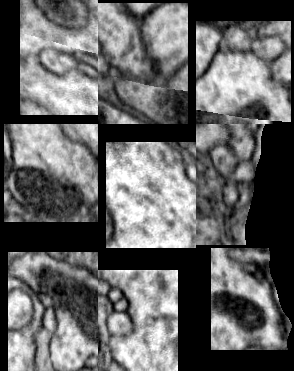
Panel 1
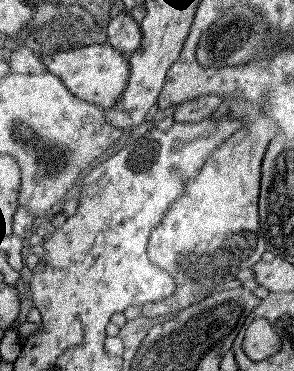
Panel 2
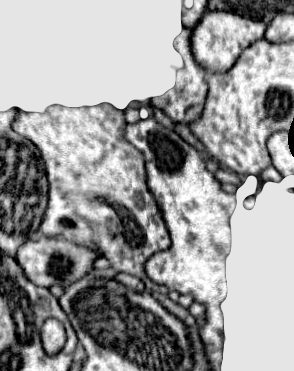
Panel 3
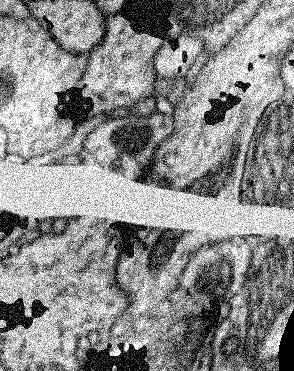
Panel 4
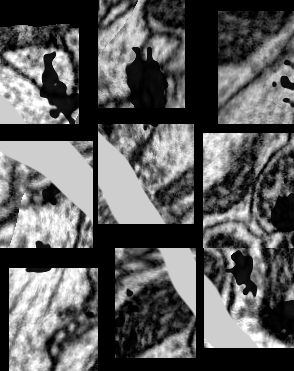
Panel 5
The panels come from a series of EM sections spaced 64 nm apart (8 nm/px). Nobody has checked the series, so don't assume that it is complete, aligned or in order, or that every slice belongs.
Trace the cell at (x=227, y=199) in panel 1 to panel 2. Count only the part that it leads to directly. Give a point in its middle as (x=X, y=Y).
(x=13, y=246)

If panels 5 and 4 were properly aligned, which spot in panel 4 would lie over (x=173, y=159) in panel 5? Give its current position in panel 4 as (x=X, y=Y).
(x=181, y=168)

